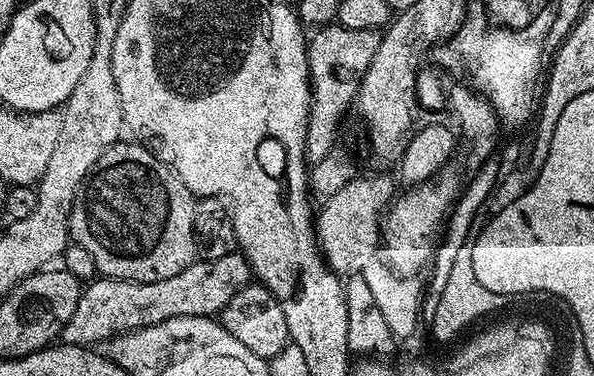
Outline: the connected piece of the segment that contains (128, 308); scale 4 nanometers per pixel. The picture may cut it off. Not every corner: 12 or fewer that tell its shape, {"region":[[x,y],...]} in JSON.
{"region":[[240,253],[167,281],[97,277],[60,342],[89,347],[171,317],[220,316],[251,282]]}

